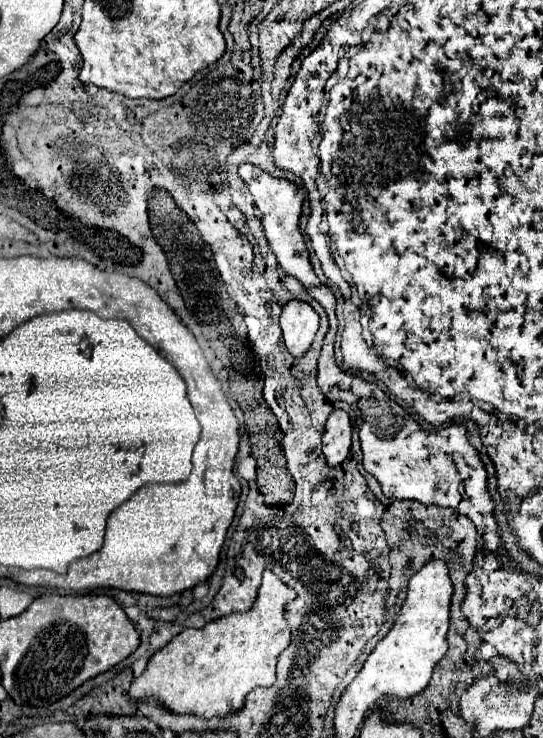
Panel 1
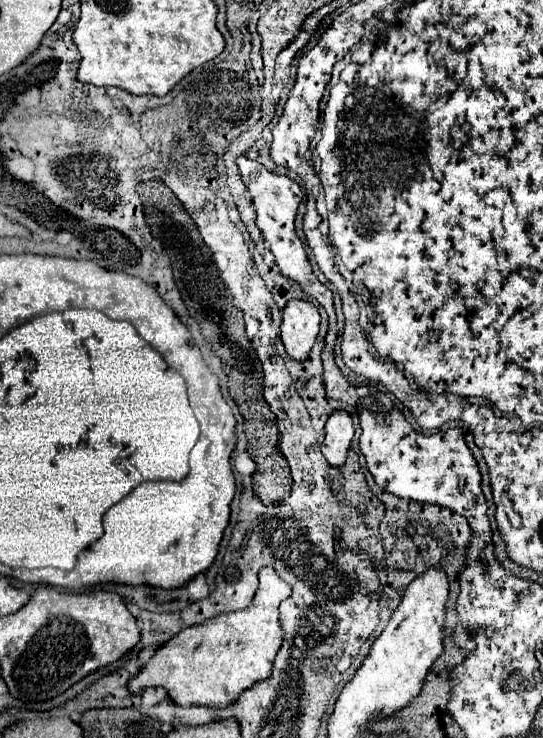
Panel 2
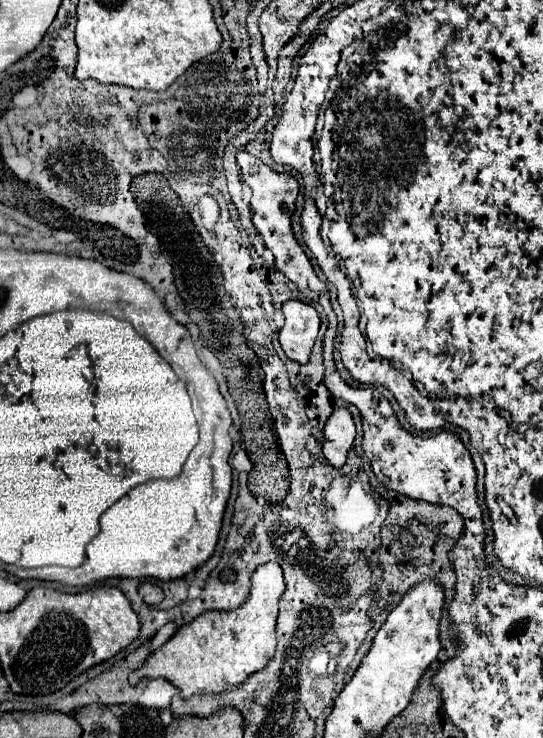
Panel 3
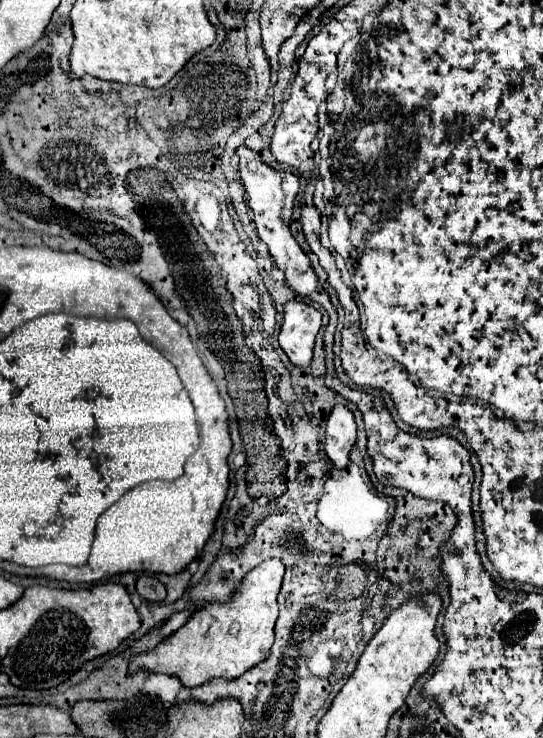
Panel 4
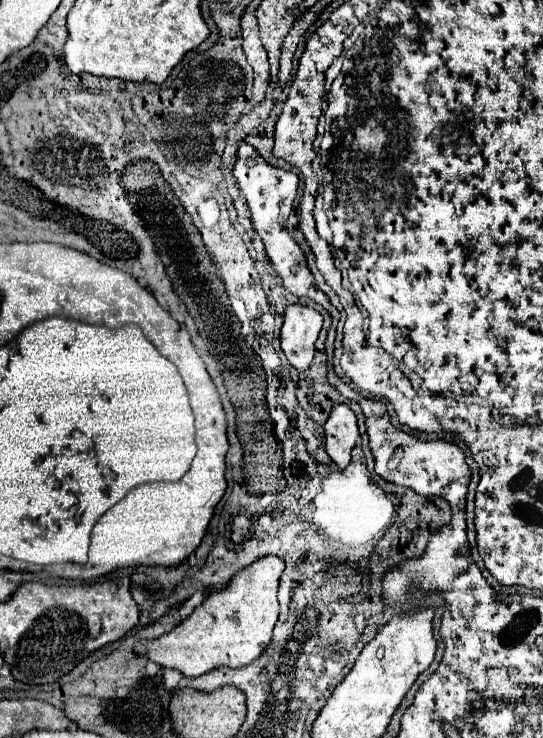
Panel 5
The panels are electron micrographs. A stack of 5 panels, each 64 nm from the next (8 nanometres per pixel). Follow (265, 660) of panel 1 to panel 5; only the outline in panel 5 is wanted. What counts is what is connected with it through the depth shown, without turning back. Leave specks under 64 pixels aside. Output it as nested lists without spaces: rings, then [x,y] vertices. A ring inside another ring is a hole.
[[[274,554],[252,562],[248,568],[236,572],[224,588],[214,590],[186,620],[172,628],[172,632],[146,642],[142,650],[156,664],[176,668],[186,676],[200,676],[220,664],[238,668],[256,660],[268,646],[278,620],[276,592],[282,570],[284,560]]]

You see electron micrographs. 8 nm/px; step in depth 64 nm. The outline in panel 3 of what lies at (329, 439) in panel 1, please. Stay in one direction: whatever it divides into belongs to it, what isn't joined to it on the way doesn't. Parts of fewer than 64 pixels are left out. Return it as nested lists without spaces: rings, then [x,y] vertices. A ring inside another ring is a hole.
[[[336,408],[332,412],[324,428],[324,438],[324,456],[334,468],[342,468],[356,438],[356,426],[348,408]]]

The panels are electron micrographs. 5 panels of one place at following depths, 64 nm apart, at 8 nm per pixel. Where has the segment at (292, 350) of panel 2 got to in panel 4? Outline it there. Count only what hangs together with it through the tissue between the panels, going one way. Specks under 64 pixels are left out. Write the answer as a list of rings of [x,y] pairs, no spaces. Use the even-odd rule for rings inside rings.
[[[288,302],[284,306],[284,322],[280,330],[280,348],[298,368],[308,368],[316,334],[322,326],[322,314],[304,302]]]

